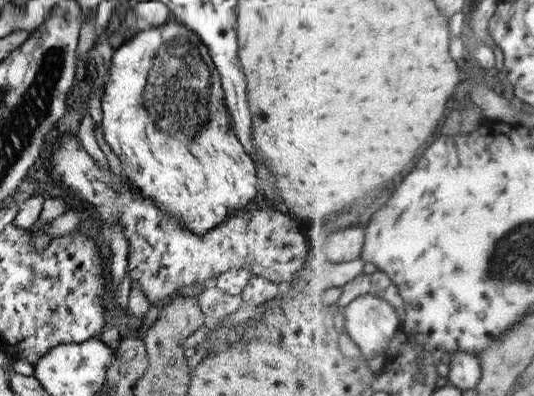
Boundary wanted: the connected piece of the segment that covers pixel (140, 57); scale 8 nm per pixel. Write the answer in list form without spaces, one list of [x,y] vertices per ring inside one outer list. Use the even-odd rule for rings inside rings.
[[[167,19],[160,26],[152,27],[148,30],[135,32],[130,35],[111,55],[111,65],[108,79],[104,81],[102,95],[100,99],[102,117],[101,133],[104,141],[109,145],[114,155],[118,157],[121,168],[127,179],[144,194],[150,198],[158,208],[175,216],[181,221],[183,229],[188,229],[195,235],[203,235],[208,229],[212,229],[225,221],[228,216],[235,211],[243,211],[251,205],[254,199],[260,199],[260,190],[255,176],[255,169],[252,159],[244,151],[242,144],[238,142],[232,127],[232,118],[224,105],[224,96],[220,77],[211,57],[208,55],[207,47],[200,41],[200,38],[182,24],[176,23],[172,19]]]

